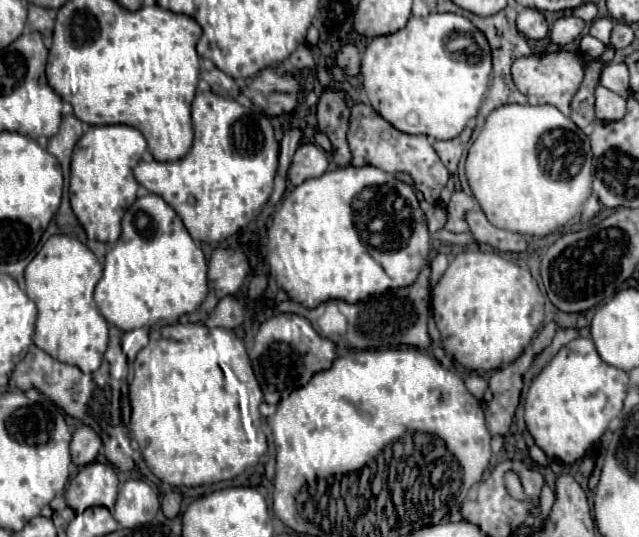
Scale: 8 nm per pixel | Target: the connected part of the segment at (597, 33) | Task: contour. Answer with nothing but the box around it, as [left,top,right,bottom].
[590,19,612,48]

